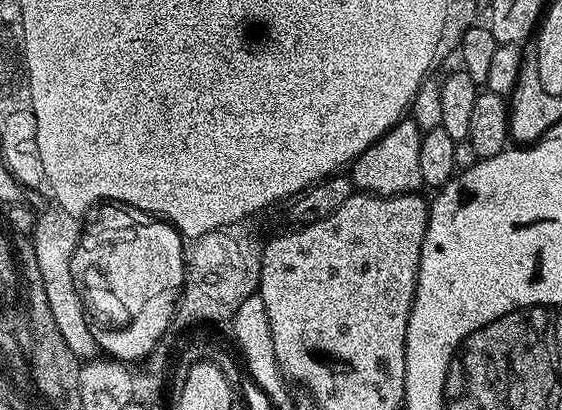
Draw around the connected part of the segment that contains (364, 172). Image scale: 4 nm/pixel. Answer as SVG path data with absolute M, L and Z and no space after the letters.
M406 117L388 131L381 139L376 139L363 154L351 164L351 182L358 192L367 195L411 195L423 187L423 173L419 169L419 145L422 131L412 118Z

